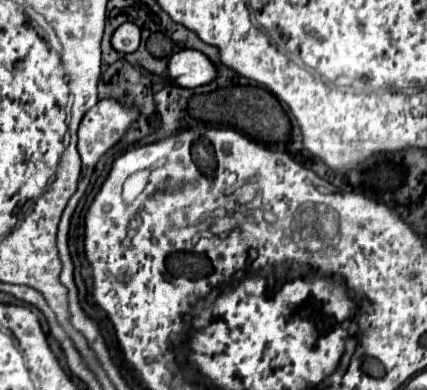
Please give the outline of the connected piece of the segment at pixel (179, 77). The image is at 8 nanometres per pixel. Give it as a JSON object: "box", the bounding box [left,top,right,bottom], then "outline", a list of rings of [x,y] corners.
{"box":[166,50,216,88],"outline":[[[180,50],[168,58],[166,82],[178,88],[196,88],[216,78],[214,64],[198,50]]]}

